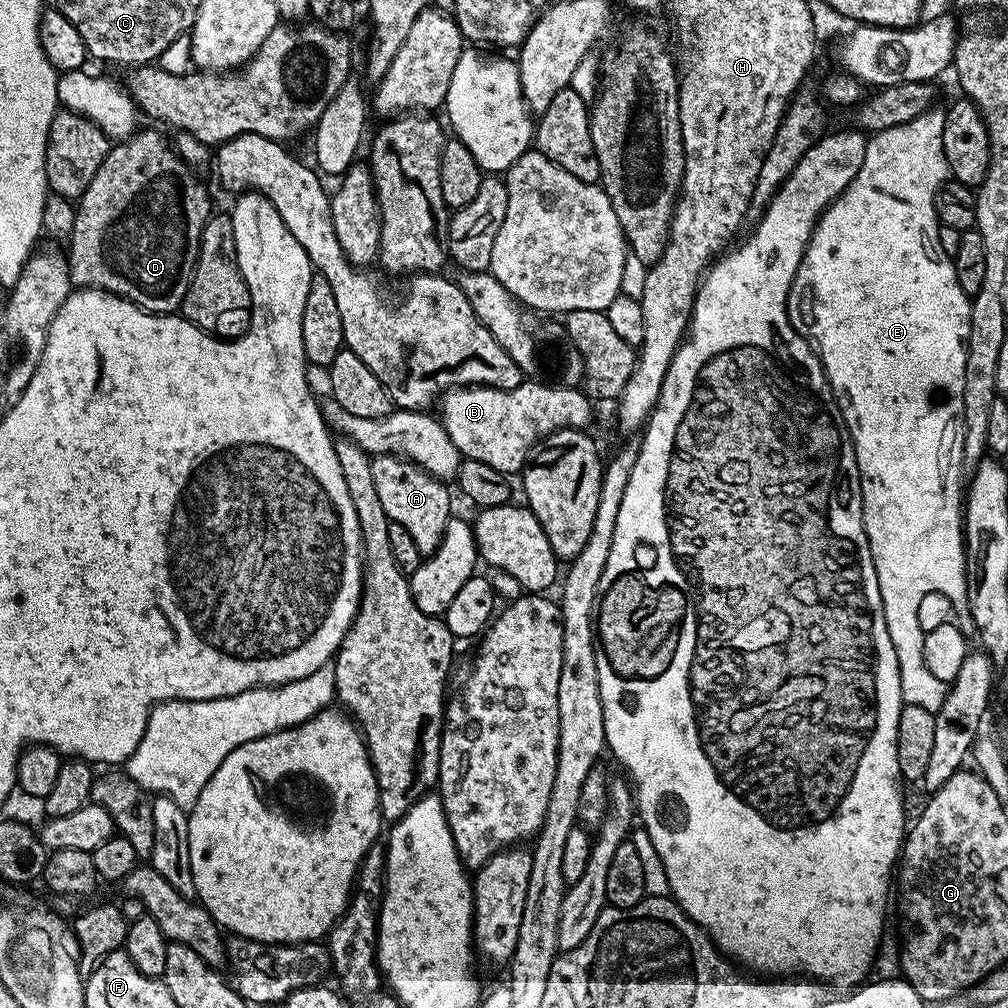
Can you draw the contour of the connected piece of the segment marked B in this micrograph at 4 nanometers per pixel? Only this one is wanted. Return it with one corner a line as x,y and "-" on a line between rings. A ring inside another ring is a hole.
536,382
519,384
508,392
501,388
469,386
444,393
442,423
461,457
486,462
486,466
494,466
494,470
505,474
519,473
537,440
563,428
584,430
589,427
593,401
587,391
579,387
551,388
548,384
532,383

